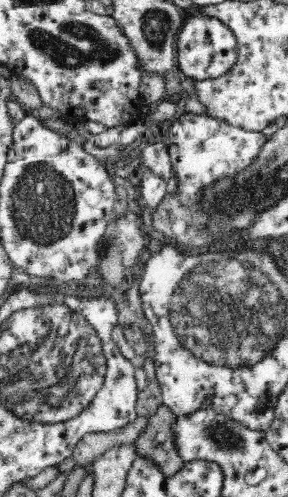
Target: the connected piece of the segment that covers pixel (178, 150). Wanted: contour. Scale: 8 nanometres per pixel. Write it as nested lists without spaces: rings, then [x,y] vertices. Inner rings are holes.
[[[185,112],[179,119],[174,119],[164,132],[164,142],[171,154],[171,161],[178,176],[178,191],[182,201],[187,203],[195,197],[201,185],[211,183],[219,175],[237,173],[249,165],[259,147],[267,137],[263,132],[246,131],[236,124],[231,124],[207,114]]]

